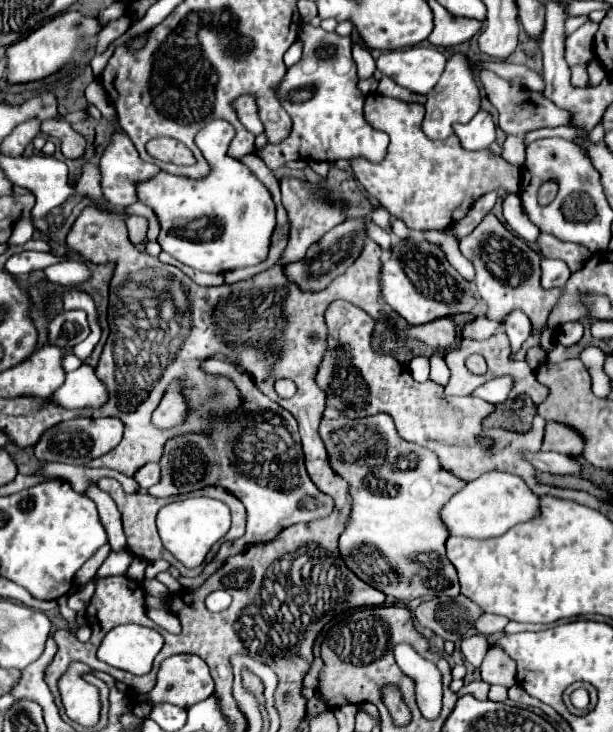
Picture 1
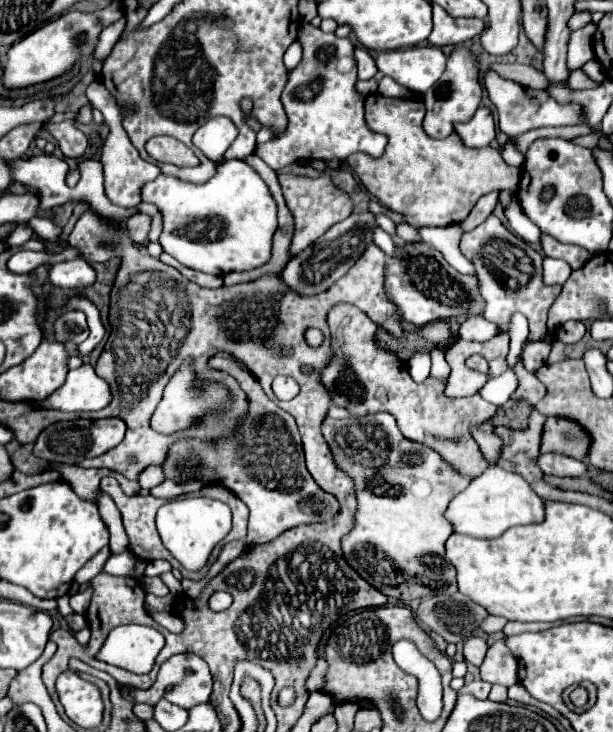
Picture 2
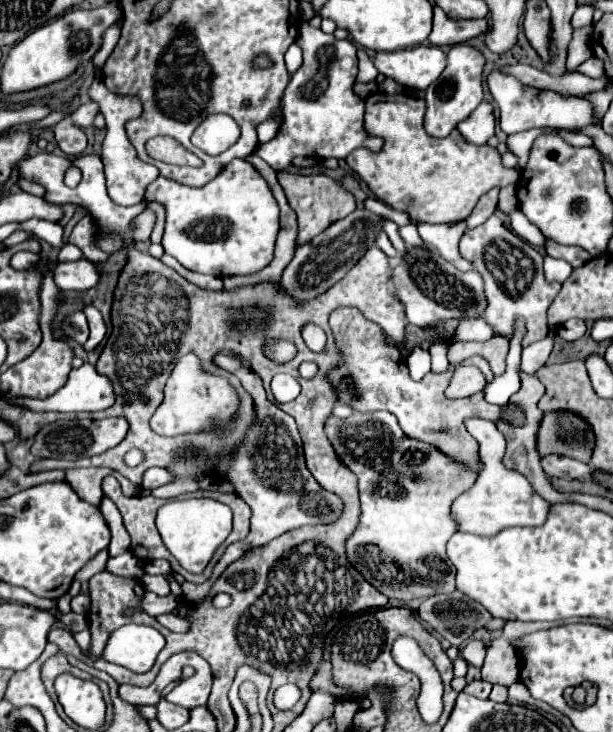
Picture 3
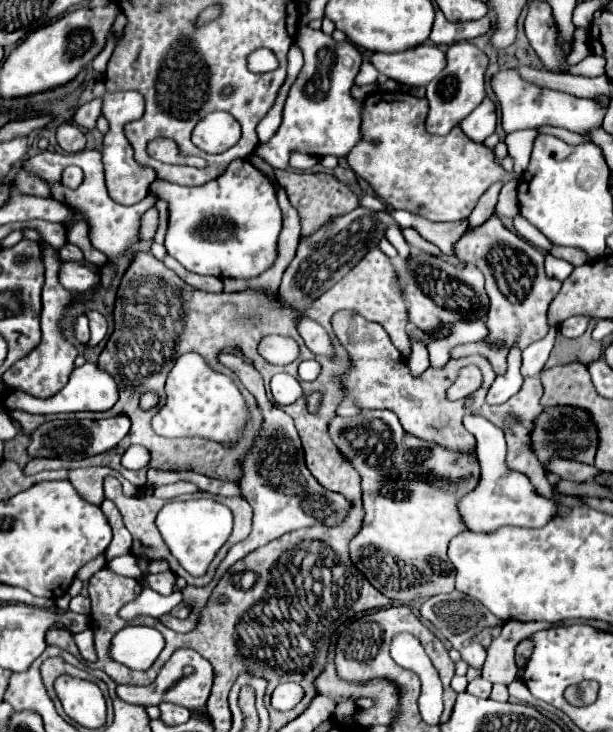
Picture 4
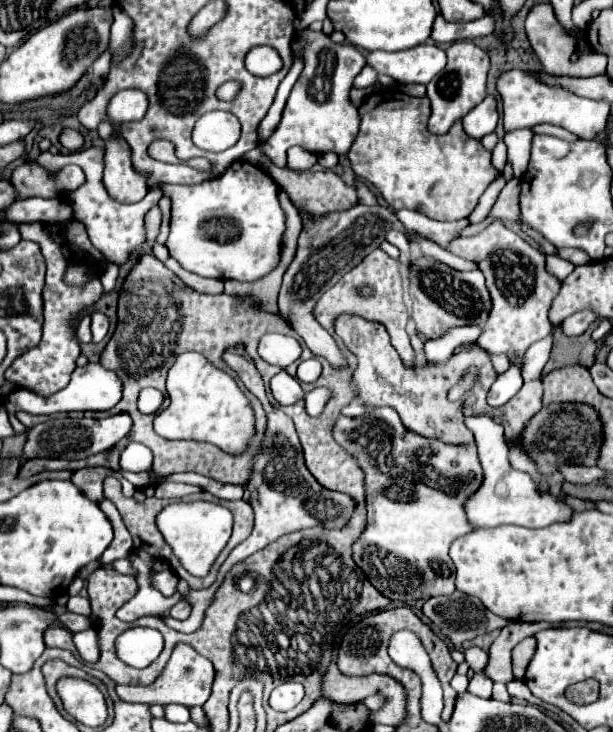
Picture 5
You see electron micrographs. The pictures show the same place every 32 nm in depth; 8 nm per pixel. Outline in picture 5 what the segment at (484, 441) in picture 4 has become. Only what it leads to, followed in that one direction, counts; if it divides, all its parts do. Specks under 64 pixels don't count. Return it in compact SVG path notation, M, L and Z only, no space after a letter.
M468 418L466 426L472 430L478 446L478 458L484 470L484 482L464 502L468 522L476 528L496 528L502 524L516 524L526 528L544 528L556 520L568 520L572 508L560 502L552 492L540 492L526 472L518 472L508 464L508 446L504 444L504 428L490 418Z

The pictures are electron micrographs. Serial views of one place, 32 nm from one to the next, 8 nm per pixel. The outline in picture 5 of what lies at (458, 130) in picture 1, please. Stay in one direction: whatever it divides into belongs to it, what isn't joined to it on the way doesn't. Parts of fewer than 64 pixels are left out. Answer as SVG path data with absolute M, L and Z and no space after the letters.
M486 96L468 116L464 116L462 126L464 132L474 138L482 140L486 134L492 134L498 122L498 110L496 110L496 100L492 96Z

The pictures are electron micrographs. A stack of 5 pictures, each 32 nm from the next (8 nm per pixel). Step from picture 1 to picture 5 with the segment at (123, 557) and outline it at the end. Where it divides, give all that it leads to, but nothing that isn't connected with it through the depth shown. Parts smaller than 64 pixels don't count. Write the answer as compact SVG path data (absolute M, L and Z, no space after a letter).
M126 556L126 558L120 558L120 560L112 562L112 568L114 568L116 572L120 572L120 574L126 574L126 576L136 576L134 568L132 568L132 566L128 566L128 564L132 564L130 556Z

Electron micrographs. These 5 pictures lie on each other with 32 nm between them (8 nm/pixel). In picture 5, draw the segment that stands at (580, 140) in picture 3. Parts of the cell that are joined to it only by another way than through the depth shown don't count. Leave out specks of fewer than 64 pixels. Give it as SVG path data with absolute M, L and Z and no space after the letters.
M539 124L532 127L531 129L536 134L549 134L569 142L574 142L579 139L579 137L570 133L569 131L551 124Z

